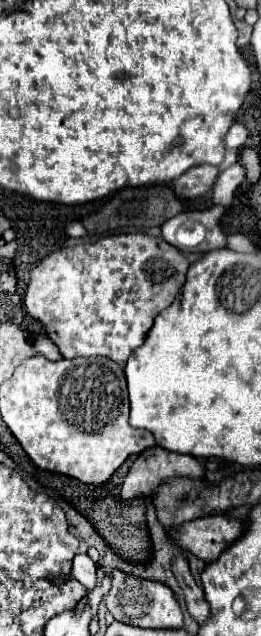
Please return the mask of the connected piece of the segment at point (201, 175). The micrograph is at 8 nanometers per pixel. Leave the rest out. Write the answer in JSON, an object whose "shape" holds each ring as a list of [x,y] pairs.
{"shape":[[[197,165],[183,173],[183,177],[173,181],[173,189],[181,199],[197,199],[211,191],[215,179],[219,175],[219,167],[215,165]]]}

